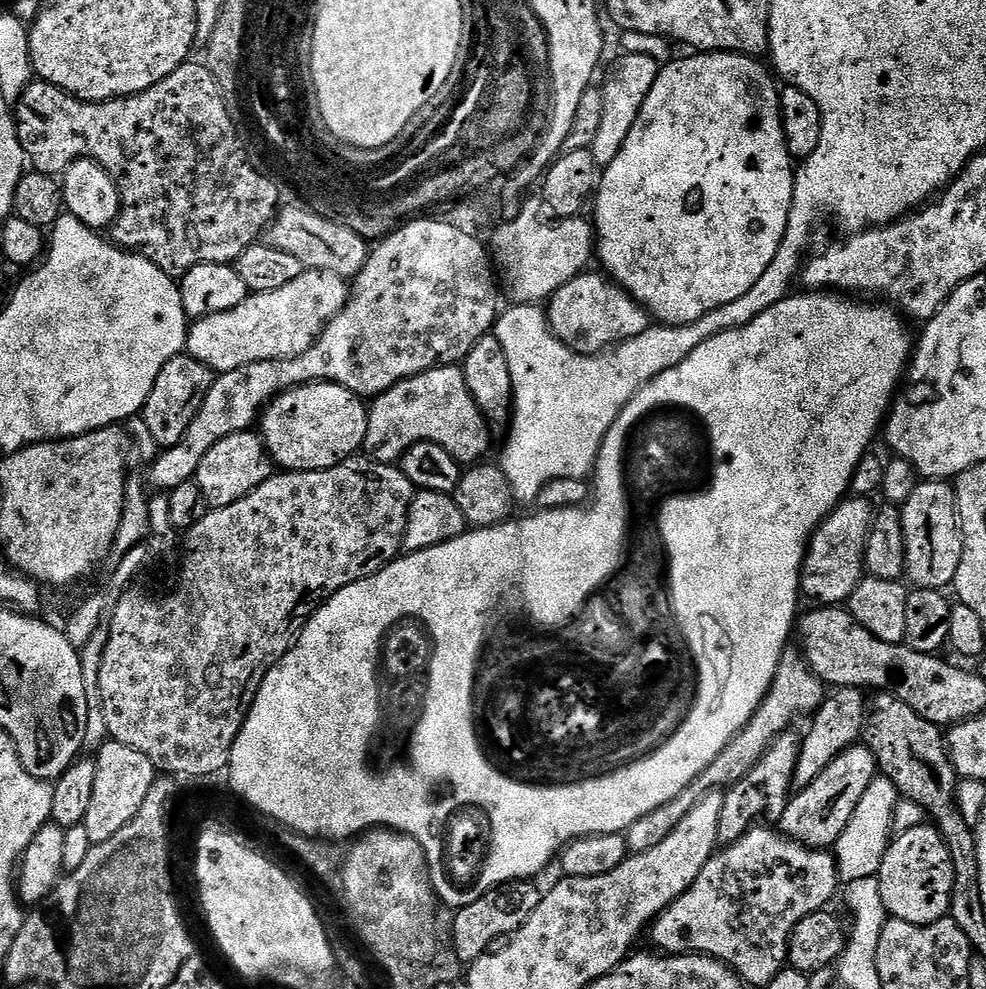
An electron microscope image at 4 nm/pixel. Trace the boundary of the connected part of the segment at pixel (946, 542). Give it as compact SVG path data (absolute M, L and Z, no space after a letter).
M925 479L917 483L914 494L900 508L900 521L906 546L907 579L918 588L947 589L947 584L949 587L958 574L964 549L955 487L942 480Z

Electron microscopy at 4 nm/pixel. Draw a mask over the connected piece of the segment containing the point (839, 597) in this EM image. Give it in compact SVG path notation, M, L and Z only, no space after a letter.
M849 495L816 527L800 570L800 586L807 599L809 596L820 606L840 606L852 597L866 575L864 555L872 520L876 517L872 502L867 496Z

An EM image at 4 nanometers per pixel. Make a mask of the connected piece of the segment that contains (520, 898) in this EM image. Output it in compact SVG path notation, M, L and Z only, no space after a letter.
M531 879L514 880L493 888L491 892L482 894L478 902L470 902L470 906L459 909L452 918L452 941L461 965L474 963L497 942L516 933L540 904L541 895L542 888Z

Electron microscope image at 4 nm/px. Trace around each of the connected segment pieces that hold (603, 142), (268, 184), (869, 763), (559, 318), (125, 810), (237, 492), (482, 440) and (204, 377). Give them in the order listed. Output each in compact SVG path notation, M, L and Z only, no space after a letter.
M632 52L618 57L610 66L601 91L603 96L602 118L598 132L591 145L594 160L601 168L607 167L618 156L622 143L637 121L638 111L646 100L646 95L654 86L661 65L655 58L642 52Z
M189 62L183 64L170 78L162 78L150 90L142 90L133 96L123 96L117 100L98 100L85 102L76 96L70 96L58 86L47 84L45 80L36 78L21 90L21 96L14 102L14 115L16 118L16 129L18 138L22 142L24 152L28 155L29 165L37 172L43 172L48 176L59 177L75 160L86 158L95 160L108 172L110 178L116 183L120 192L121 209L114 224L110 228L110 236L113 243L120 245L128 251L137 252L150 262L154 262L165 274L173 278L183 277L188 269L199 264L226 264L235 265L236 260L250 245L257 243L267 233L268 225L276 219L278 209L281 207L280 188L268 176L263 176L258 169L252 165L248 152L244 149L244 140L228 113L229 101L220 92L218 82L214 74L203 64Z
M857 742L846 749L810 786L799 789L789 799L782 818L778 821L779 831L789 835L794 840L804 841L808 848L831 849L836 840L846 830L846 822L850 822L850 814L858 807L858 801L862 794L866 794L866 786L876 779L878 769L876 767L876 755L872 749L863 743Z
M595 271L578 273L546 301L552 333L575 352L585 354L602 352L623 340L638 338L638 334L646 334L646 330L654 324L652 313L647 312L628 291L603 271Z
M111 738L100 745L94 756L96 773L94 774L94 798L90 798L90 807L86 810L84 826L91 845L106 842L106 838L114 838L138 810L142 810L142 802L146 802L146 794L150 794L150 786L158 778L158 769L142 750L134 750L134 746L126 746Z
M249 430L230 434L230 438L222 438L222 442L214 442L206 453L206 458L198 466L195 482L202 486L202 494L206 494L209 509L230 506L230 502L238 502L238 498L246 498L250 490L262 486L274 474L274 459L264 437L259 431Z
M442 364L439 368L431 368L422 374L412 376L408 380L398 382L390 390L375 397L368 410L368 430L363 451L370 454L371 459L379 464L396 464L418 442L434 442L442 446L462 466L472 466L483 461L492 444L492 432L480 403L472 395L468 386L468 378L463 367L454 364Z
M187 354L170 358L170 362L162 366L162 374L158 374L158 382L154 382L154 390L150 390L150 398L146 398L142 413L142 421L148 427L153 442L160 444L161 449L173 448L182 442L194 418L200 413L200 407L204 405L213 379L212 369Z

